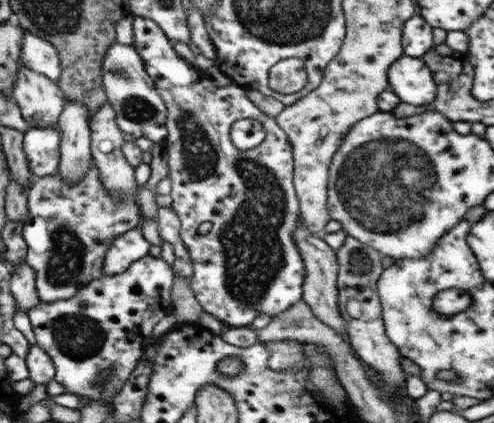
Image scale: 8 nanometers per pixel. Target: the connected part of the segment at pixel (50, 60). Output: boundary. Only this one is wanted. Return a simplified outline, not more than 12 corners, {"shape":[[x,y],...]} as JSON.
{"shape":[[23,29],[19,63],[60,80],[62,63],[51,43]]}

